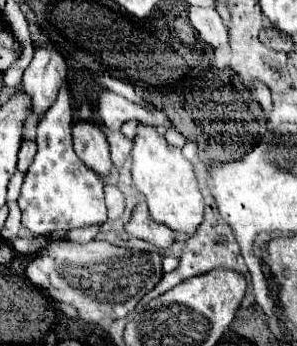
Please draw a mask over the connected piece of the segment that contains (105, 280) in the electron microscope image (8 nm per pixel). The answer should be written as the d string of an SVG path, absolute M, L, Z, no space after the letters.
M48 237L48 243L34 255L26 267L28 279L54 301L76 305L80 319L88 323L126 317L162 277L162 257L156 251L130 251L108 241L80 245L68 239Z

